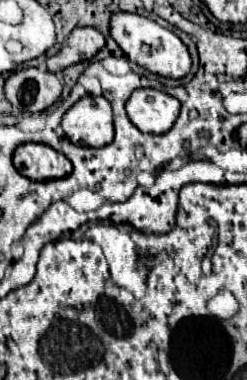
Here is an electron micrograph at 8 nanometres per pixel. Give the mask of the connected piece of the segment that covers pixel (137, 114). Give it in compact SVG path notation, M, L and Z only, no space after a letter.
M136 89L126 103L126 113L142 133L166 133L178 119L180 101L156 89Z

